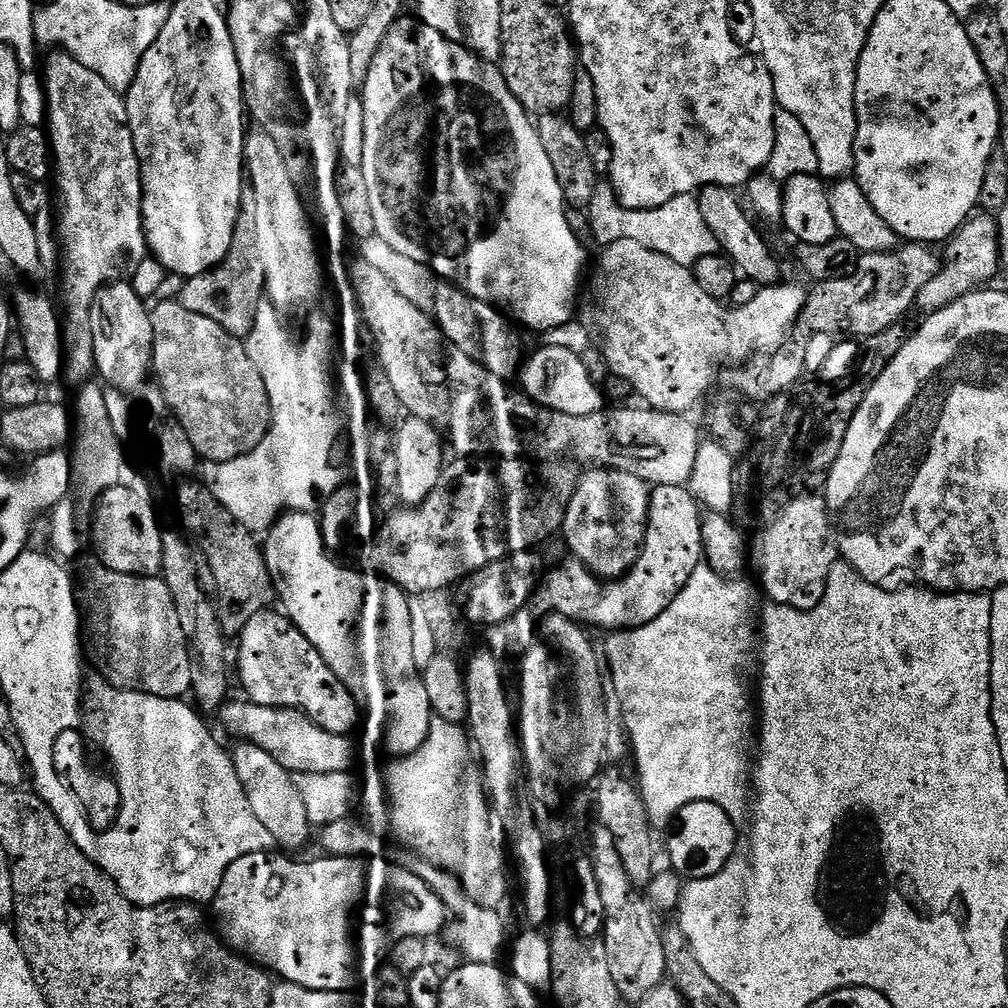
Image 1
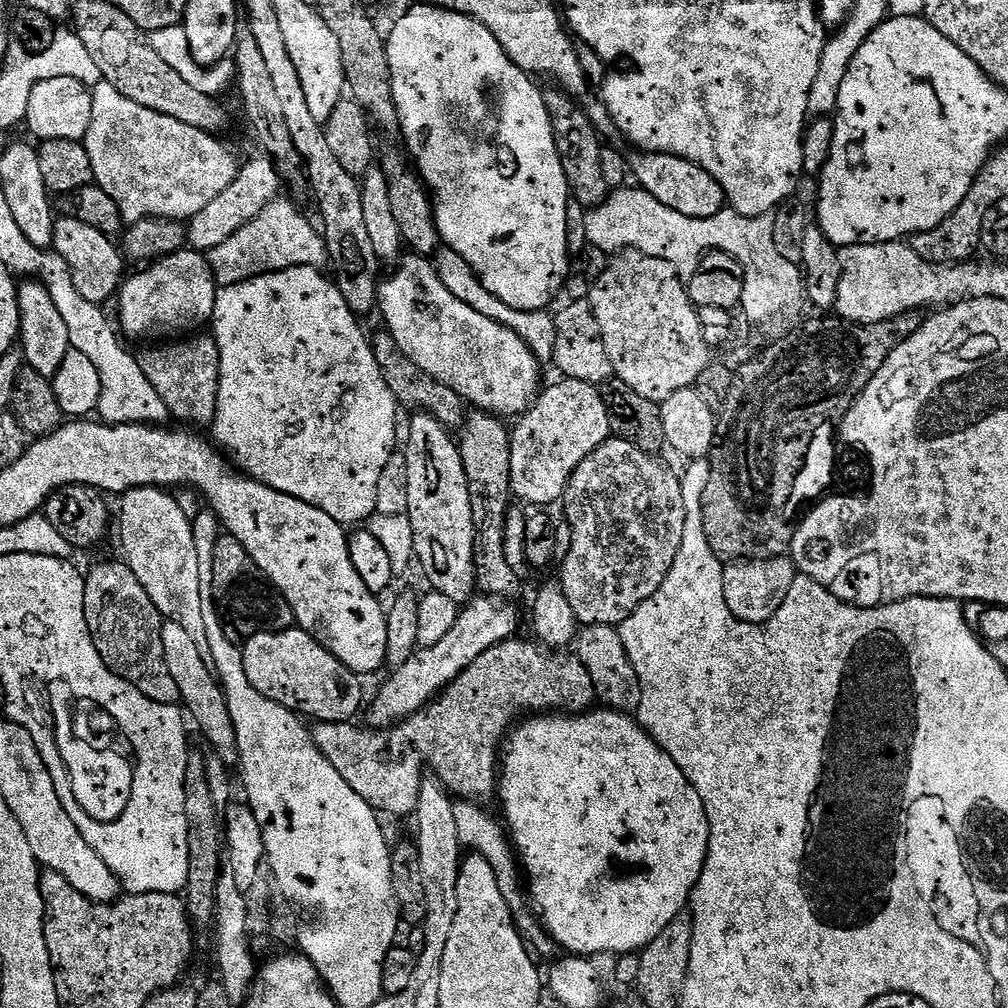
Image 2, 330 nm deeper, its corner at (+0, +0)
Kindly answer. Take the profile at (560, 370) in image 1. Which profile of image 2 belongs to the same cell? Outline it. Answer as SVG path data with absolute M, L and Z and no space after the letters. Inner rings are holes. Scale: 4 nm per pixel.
M408 254L399 261L398 267L400 269L380 285L378 312L379 315L384 315L383 327L392 335L394 342L398 342L406 358L422 366L422 370L426 370L430 378L438 378L442 386L450 386L450 390L454 390L454 394L461 396L465 405L473 409L490 412L501 418L523 416L535 404L542 391L542 361L532 352L526 341L514 334L514 330L494 322L494 318L478 314L474 306L466 306L462 298L454 298L454 294L450 294L450 290L442 286L442 278L438 278L435 263L431 259Z

